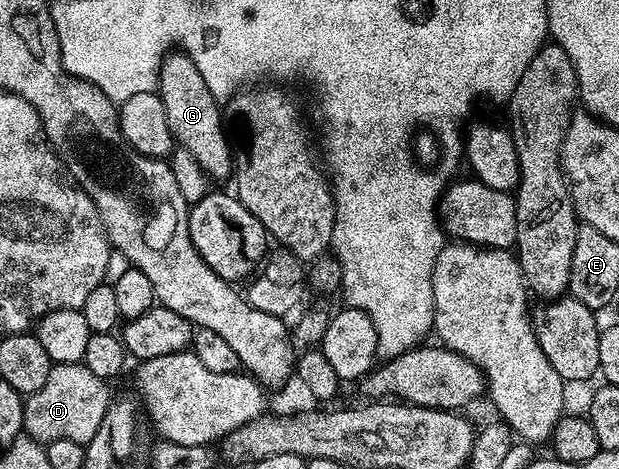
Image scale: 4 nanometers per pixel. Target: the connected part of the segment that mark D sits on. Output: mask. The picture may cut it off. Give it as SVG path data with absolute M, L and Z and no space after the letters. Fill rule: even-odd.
M52 363L45 386L23 401L23 432L46 446L58 439L72 439L86 446L101 430L101 422L113 403L108 381L97 377L84 363Z

